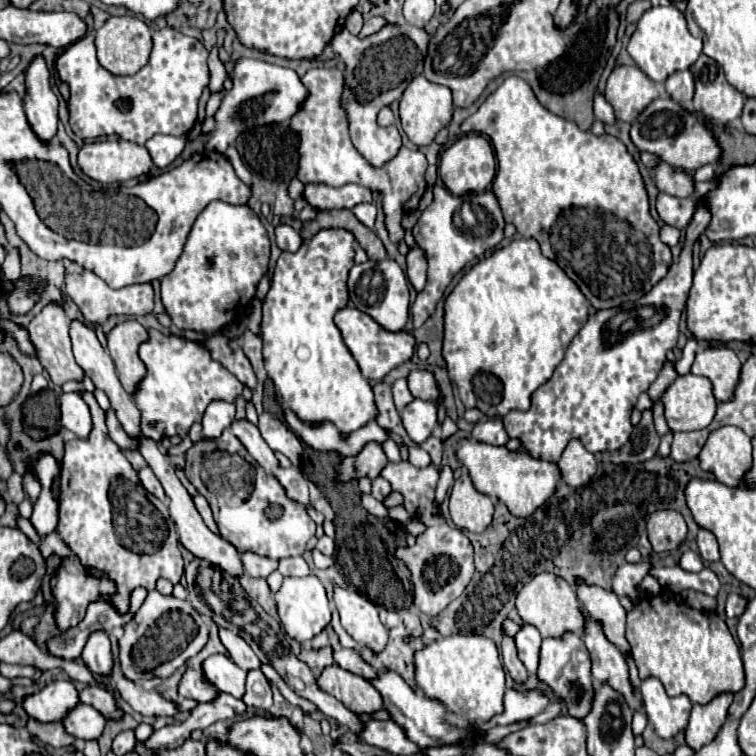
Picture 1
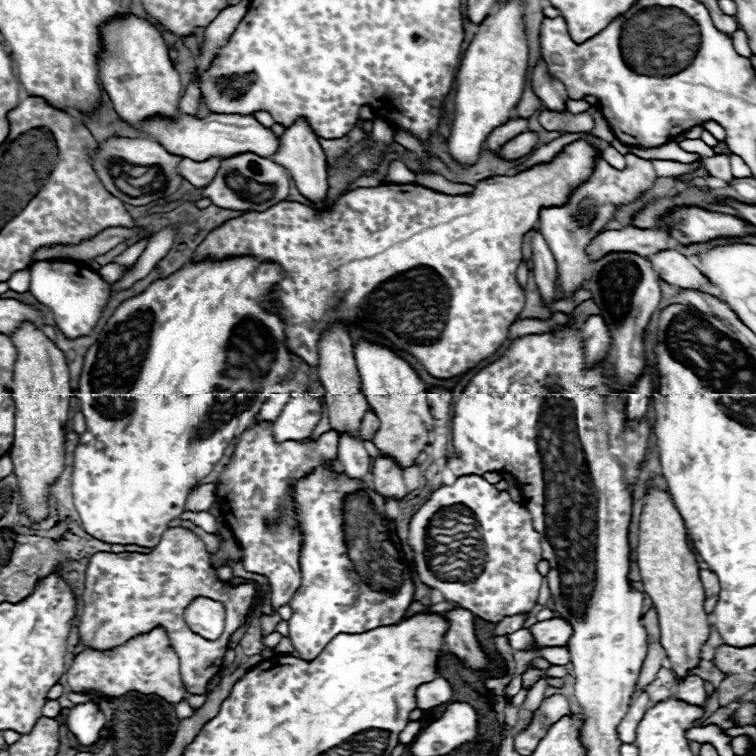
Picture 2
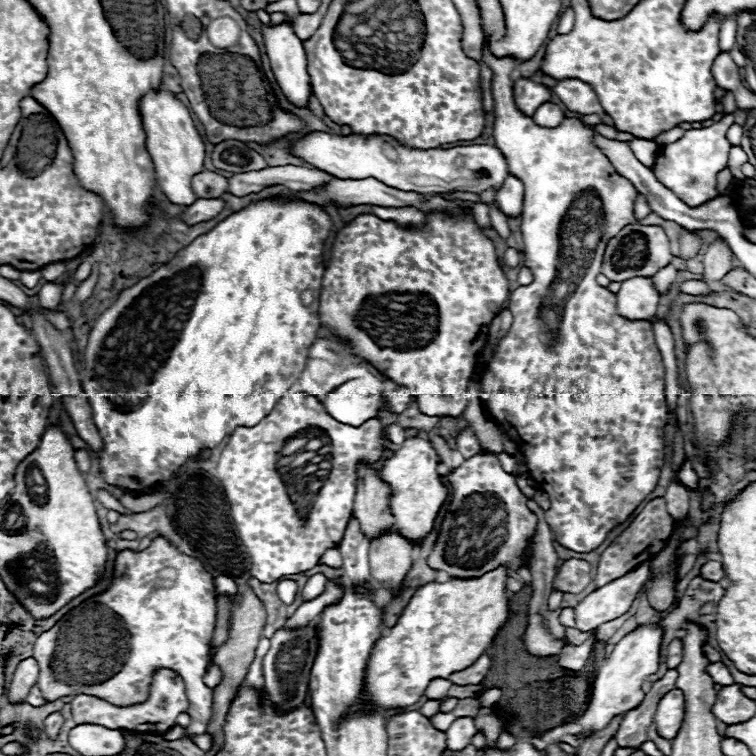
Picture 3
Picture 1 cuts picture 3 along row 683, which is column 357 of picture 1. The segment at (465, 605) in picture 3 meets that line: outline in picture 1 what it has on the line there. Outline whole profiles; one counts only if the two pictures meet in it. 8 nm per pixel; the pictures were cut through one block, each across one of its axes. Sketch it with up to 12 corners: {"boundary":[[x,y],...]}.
{"boundary":[[354,236],[282,252],[262,306],[284,406],[342,438],[378,418],[342,342]]}

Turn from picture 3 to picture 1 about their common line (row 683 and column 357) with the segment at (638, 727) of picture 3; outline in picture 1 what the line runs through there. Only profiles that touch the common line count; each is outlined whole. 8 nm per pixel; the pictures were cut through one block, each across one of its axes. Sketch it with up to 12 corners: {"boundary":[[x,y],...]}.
{"boundary":[[338,648],[334,662],[356,676],[378,676],[354,650]]}

